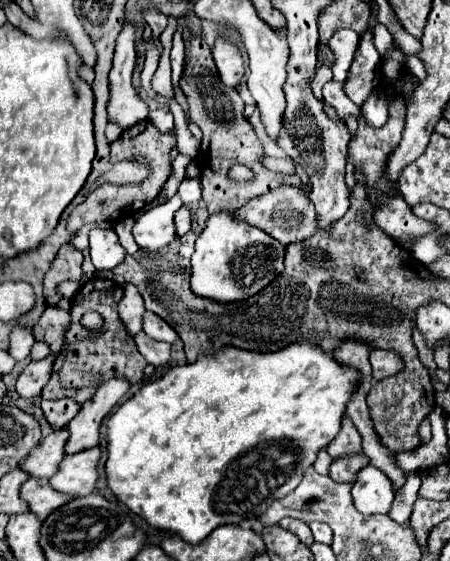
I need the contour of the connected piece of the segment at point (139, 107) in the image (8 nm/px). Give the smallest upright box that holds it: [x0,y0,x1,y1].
[108,22,148,128]

